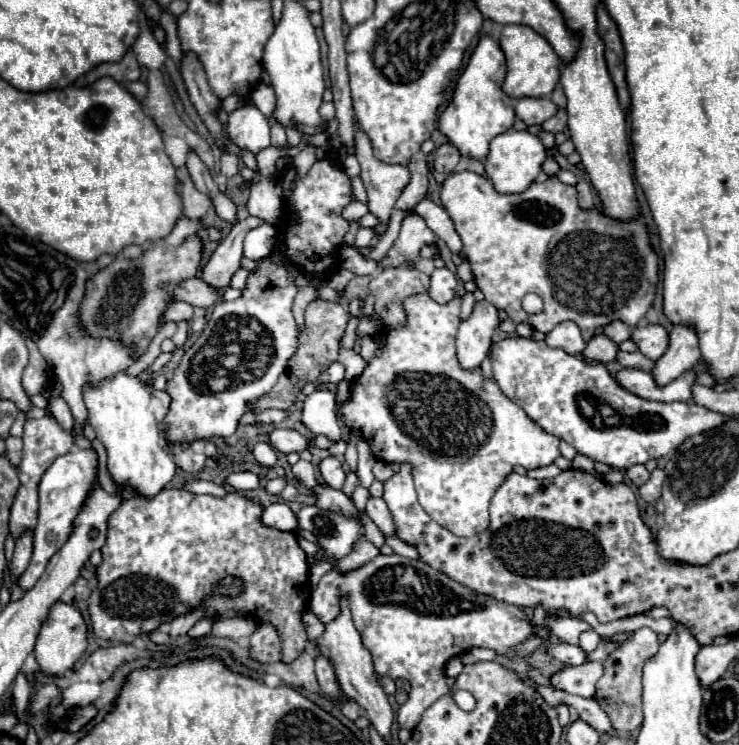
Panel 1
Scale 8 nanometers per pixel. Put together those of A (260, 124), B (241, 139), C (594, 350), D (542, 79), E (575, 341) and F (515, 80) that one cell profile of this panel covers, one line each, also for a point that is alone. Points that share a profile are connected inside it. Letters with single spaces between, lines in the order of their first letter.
A B
C
D F
E

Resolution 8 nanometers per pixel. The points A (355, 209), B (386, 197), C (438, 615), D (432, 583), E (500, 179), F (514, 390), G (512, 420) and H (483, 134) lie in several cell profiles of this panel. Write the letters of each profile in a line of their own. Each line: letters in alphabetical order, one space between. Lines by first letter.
A
B
C D
E
F
G
H

